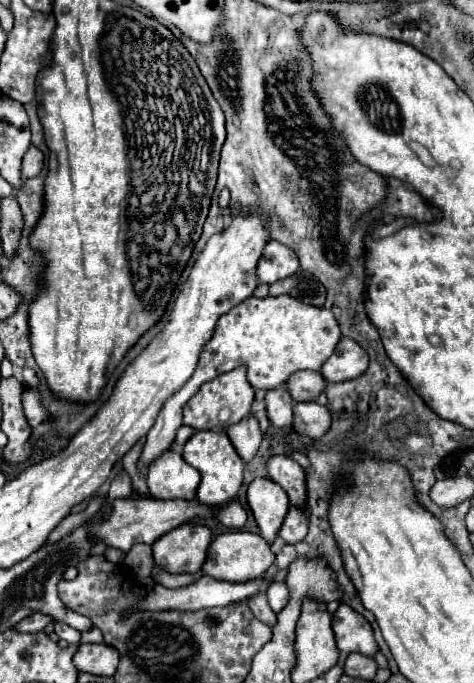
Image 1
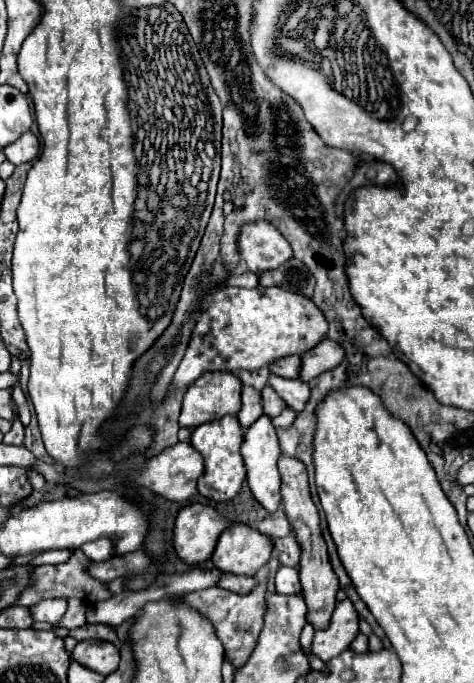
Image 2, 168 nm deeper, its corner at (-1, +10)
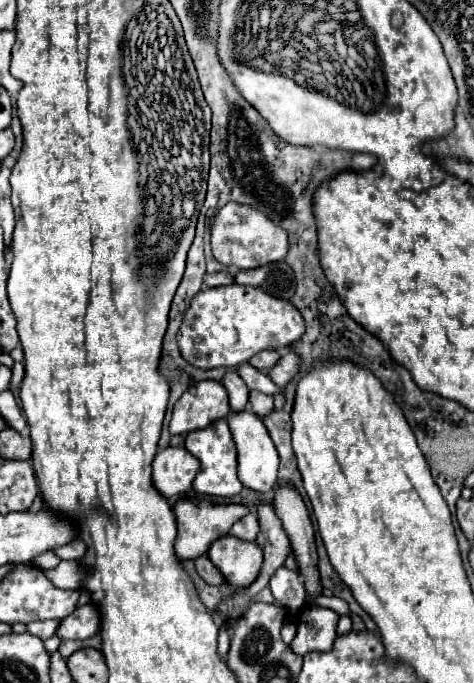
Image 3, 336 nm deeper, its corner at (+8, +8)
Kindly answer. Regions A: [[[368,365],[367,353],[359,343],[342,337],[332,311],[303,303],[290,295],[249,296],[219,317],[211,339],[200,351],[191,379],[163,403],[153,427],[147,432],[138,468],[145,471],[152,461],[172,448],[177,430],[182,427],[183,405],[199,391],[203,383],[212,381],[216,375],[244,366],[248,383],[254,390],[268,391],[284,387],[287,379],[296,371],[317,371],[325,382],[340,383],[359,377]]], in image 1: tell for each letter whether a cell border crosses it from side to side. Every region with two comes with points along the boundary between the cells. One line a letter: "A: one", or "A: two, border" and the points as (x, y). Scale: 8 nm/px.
A: two, border (342, 337), (336, 343), (334, 351), (320, 366), (320, 371)

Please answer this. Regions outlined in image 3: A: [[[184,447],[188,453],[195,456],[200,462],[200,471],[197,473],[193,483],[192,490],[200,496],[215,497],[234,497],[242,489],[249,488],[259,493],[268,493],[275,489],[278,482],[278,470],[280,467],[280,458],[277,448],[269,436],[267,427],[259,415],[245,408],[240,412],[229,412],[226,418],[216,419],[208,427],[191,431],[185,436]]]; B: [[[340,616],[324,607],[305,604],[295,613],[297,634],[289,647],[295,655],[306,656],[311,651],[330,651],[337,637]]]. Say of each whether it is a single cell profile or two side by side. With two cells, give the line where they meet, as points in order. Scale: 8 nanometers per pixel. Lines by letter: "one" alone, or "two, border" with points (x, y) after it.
A: two, border (226, 417), (226, 423), (236, 449), (238, 479), (244, 487)
B: one

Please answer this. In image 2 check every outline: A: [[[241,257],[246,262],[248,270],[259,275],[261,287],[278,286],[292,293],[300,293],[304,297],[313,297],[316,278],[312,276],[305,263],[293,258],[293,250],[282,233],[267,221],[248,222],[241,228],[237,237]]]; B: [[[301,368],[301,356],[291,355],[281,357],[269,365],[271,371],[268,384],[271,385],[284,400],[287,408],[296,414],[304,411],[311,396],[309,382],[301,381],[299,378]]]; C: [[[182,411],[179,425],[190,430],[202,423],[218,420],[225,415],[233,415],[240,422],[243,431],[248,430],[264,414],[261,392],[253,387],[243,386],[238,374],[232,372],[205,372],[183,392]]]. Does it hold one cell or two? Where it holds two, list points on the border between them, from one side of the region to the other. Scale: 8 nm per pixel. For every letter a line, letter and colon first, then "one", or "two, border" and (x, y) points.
A: two, border (292, 258), (290, 257), (275, 268), (265, 270), (259, 275)
B: two, border (272, 374), (283, 378), (299, 378)
C: two, border (243, 386), (240, 393), (240, 406), (235, 415)

